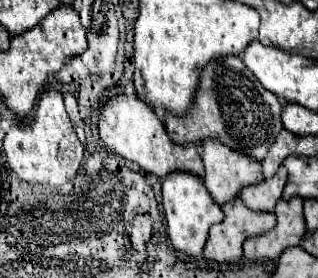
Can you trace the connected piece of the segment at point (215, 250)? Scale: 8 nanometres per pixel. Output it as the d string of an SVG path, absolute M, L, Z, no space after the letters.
M240 198L222 206L226 218L210 228L204 256L216 262L236 262L242 258L242 242L248 236L272 230L276 216L272 212L254 212Z

